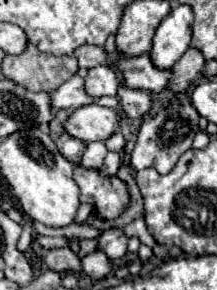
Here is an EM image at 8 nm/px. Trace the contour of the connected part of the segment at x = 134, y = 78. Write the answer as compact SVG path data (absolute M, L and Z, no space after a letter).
M147 54L137 58L123 56L121 60L117 60L117 66L123 74L125 86L137 90L161 92L167 86L167 80L171 78L171 70L157 70Z

